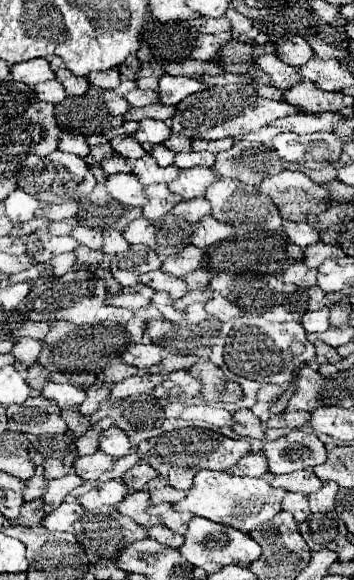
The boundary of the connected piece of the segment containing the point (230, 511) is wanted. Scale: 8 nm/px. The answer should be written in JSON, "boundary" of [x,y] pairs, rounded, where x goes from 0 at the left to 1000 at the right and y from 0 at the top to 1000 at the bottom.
{"boundary":[[[565,810],[554,817],[542,845],[525,848],[520,862],[492,869],[492,879],[542,883],[548,890],[571,890],[599,900],[655,907],[678,917],[706,917],[734,900],[757,900],[791,883],[791,866],[802,855],[808,855],[808,845],[768,841],[740,824],[689,824],[689,821],[655,821],[644,814]]]}

